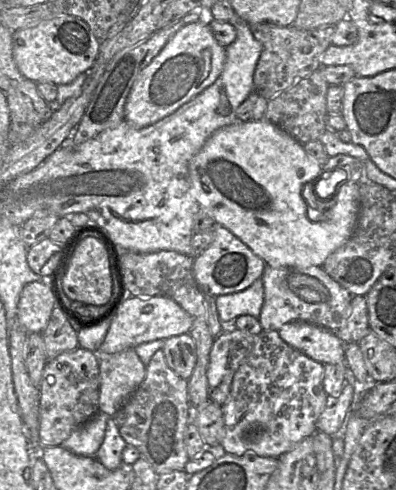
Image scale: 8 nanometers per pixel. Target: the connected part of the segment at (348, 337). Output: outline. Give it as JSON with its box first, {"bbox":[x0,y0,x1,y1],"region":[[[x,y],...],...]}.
{"bbox":[335,296,370,345],"region":[[[353,296],[349,317],[344,327],[335,333],[346,345],[358,343],[370,331],[366,296]]]}

